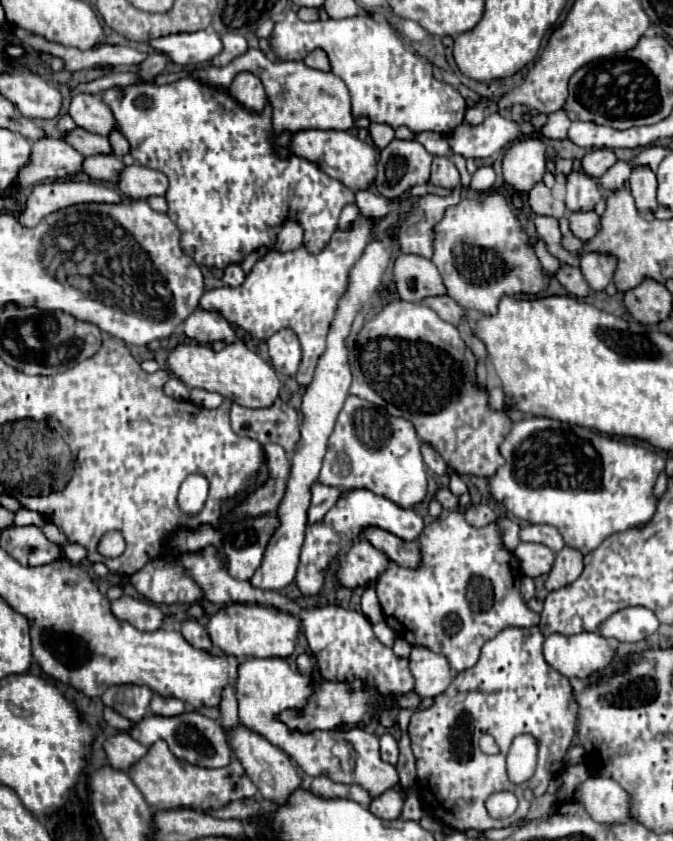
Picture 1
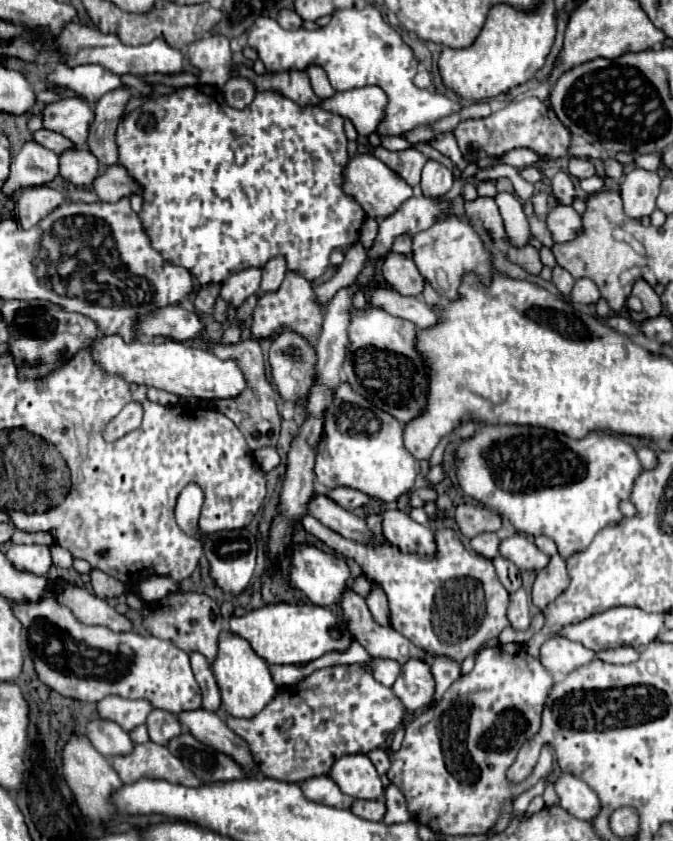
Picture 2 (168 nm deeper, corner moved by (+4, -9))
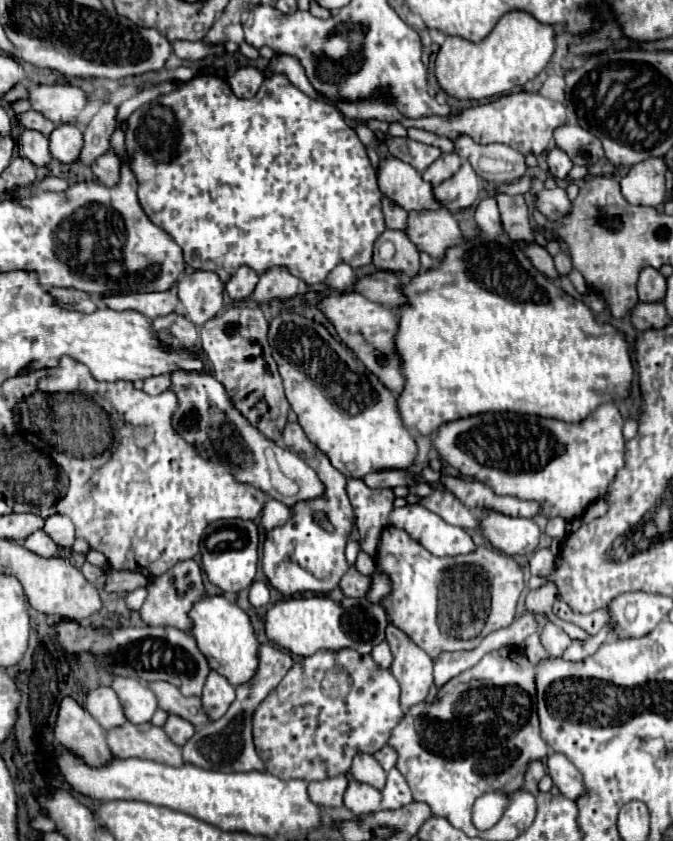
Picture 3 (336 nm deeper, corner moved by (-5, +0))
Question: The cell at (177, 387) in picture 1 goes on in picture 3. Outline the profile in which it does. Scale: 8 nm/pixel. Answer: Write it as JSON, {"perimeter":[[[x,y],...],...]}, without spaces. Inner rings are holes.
{"perimeter":[[[152,376],[152,378],[146,378],[144,380],[144,392],[146,394],[162,394],[170,390],[170,376]]]}

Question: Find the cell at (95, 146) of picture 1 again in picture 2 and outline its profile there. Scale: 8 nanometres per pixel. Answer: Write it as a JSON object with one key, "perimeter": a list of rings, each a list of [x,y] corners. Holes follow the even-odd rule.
{"perimeter":[[[49,129],[35,131],[33,133],[33,141],[39,143],[39,145],[43,145],[43,147],[47,147],[47,149],[51,149],[51,151],[55,151],[55,153],[63,153],[65,149],[73,147],[73,143],[67,137],[59,135],[55,131],[49,131]]]}

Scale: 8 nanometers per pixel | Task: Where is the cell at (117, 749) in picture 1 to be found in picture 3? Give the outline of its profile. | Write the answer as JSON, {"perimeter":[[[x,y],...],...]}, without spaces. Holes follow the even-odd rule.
{"perimeter":[[[96,688],[88,694],[84,708],[92,714],[92,718],[104,728],[104,730],[112,730],[118,726],[126,724],[126,714],[124,708],[118,700],[118,696],[114,694],[112,688]]]}

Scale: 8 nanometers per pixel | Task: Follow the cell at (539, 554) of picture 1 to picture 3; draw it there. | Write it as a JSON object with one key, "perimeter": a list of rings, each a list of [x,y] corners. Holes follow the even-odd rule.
{"perimeter":[[[488,512],[482,518],[482,532],[494,548],[500,548],[508,556],[530,554],[538,548],[540,530],[530,518],[510,518],[498,512]]]}

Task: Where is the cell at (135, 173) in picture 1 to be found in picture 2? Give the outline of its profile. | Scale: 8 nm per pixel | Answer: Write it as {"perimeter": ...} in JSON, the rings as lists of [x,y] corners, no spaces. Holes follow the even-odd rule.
{"perimeter":[[[111,165],[105,173],[97,175],[93,181],[93,191],[101,201],[115,203],[121,197],[129,197],[131,193],[141,193],[141,187],[129,177],[125,167]]]}

